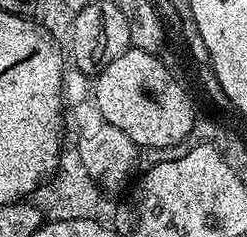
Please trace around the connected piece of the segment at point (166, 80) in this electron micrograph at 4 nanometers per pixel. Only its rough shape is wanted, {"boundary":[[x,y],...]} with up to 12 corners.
{"boundary":[[136,49],[95,77],[95,111],[141,149],[191,137],[172,76]]}

